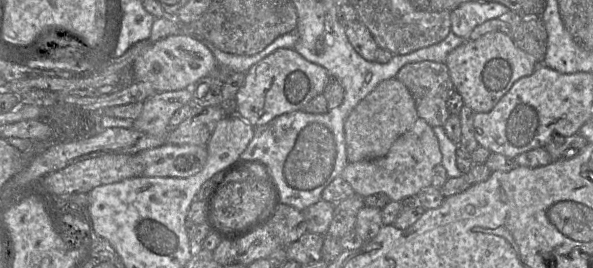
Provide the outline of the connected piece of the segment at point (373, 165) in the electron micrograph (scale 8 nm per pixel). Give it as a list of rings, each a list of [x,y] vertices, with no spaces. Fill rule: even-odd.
[[[418,117],[413,127],[392,144],[385,156],[348,162],[341,177],[350,184],[354,193],[362,197],[382,193],[388,196],[390,201],[400,202],[431,186],[433,169],[441,164],[441,161],[442,154],[437,137],[432,128]]]

